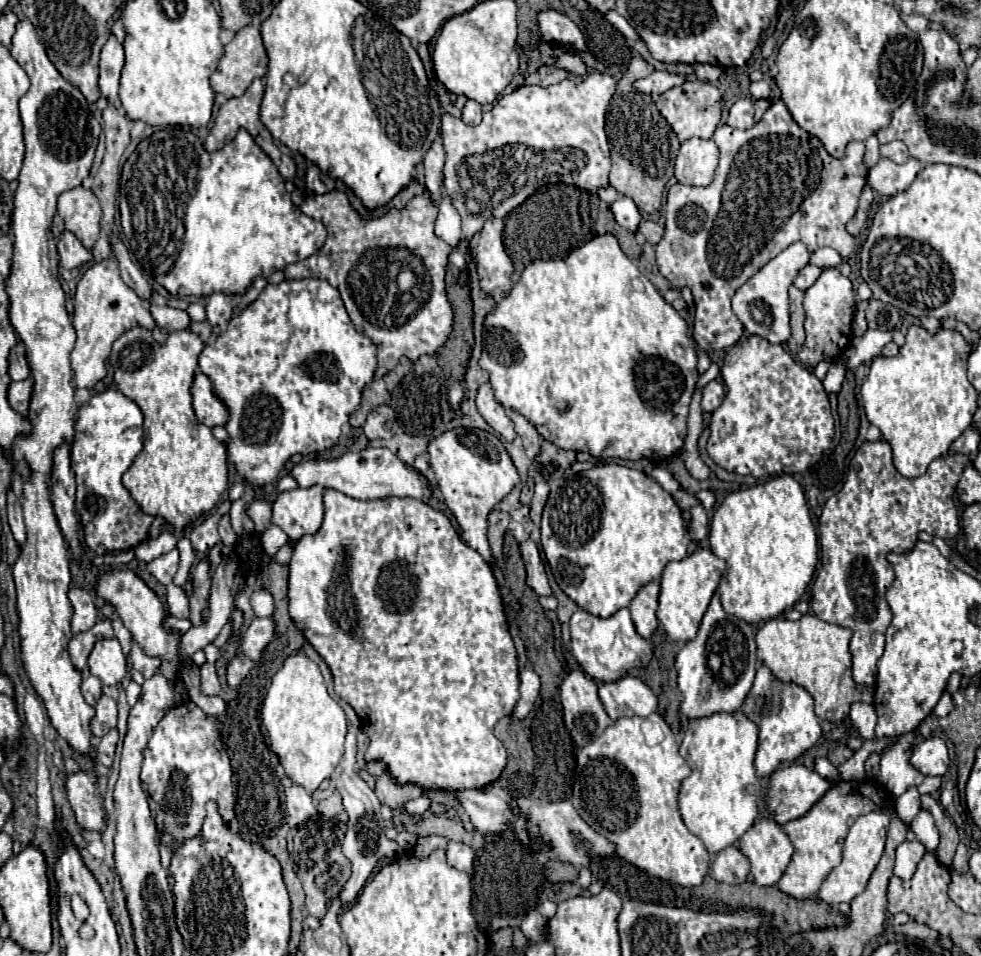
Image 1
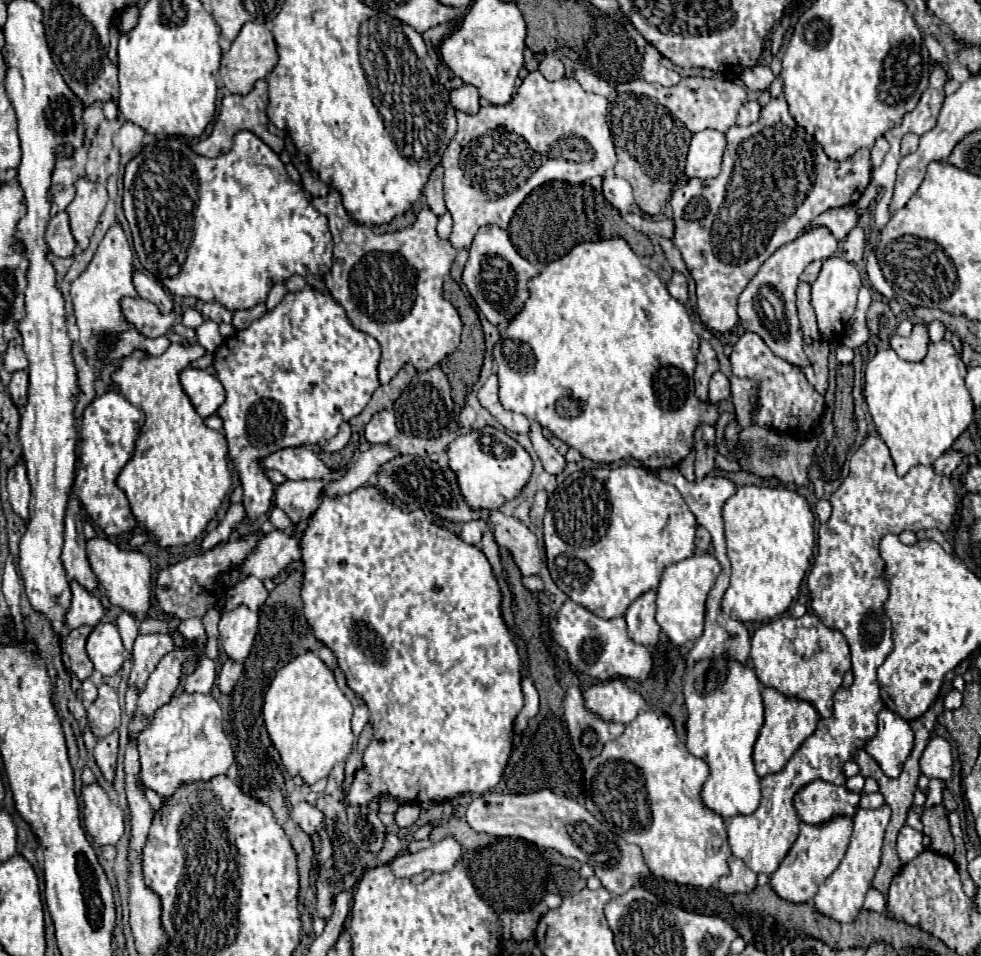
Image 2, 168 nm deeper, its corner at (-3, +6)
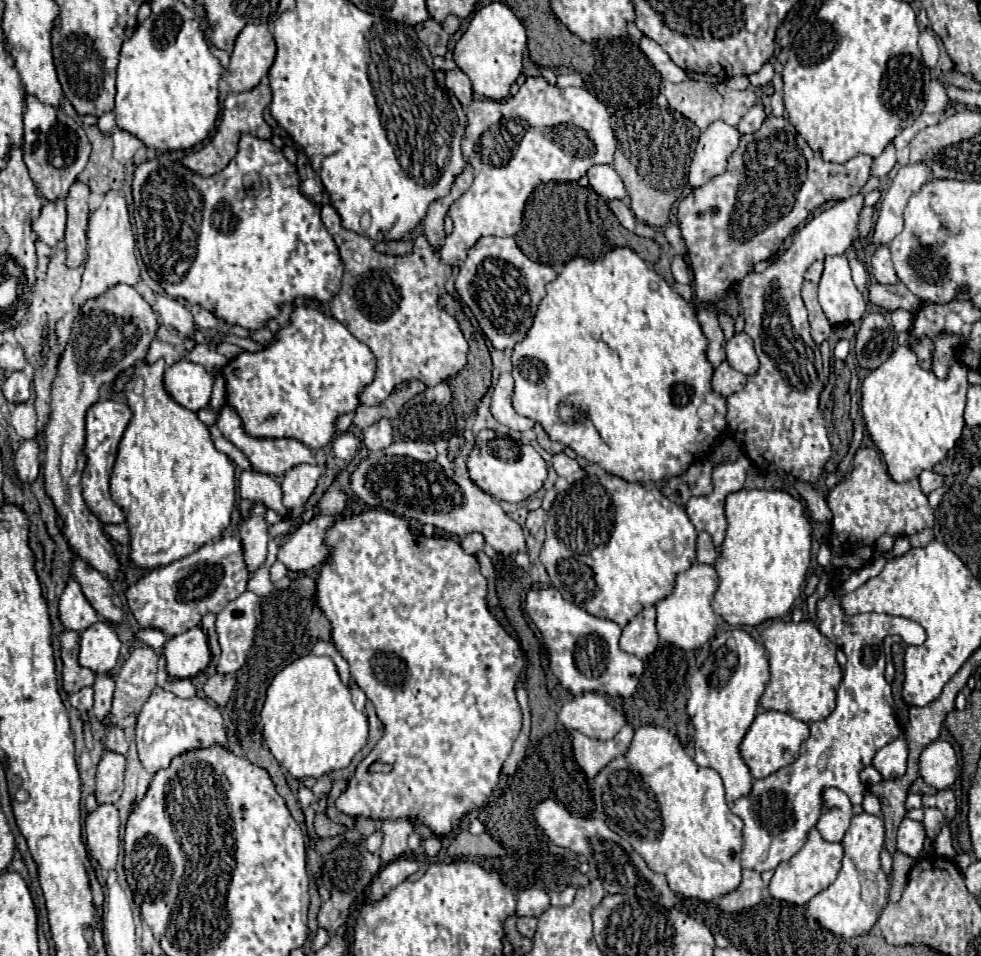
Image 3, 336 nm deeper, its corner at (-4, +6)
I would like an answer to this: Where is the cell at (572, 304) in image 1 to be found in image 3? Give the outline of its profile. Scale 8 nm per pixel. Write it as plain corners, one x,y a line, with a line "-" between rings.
614,248
596,260
576,256
564,266
564,270
556,276
556,280
546,286
546,296
538,306
538,312
534,316
530,332
526,334
526,340
522,340
522,344
516,344
512,350
512,378
514,378
512,404
520,416
540,422
552,440
570,446
578,456
598,464
606,472
626,482
666,486
670,478
682,476
682,472
686,472
686,468
696,458
708,456
714,450
720,434
726,430
726,400
710,388
714,368
706,360
706,346
708,340
700,330
694,308
680,294
676,294
660,274
648,268
646,262
634,250

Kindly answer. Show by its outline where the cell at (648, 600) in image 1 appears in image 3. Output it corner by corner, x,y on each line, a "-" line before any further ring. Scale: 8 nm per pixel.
646,606
634,620
626,624
620,638
620,648
630,652
638,658
650,656
658,646
658,632
656,632
656,608

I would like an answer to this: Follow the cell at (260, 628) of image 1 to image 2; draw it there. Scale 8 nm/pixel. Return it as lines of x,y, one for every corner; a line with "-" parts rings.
245,604
225,610
219,622
219,636
227,658
243,662
254,644
259,618

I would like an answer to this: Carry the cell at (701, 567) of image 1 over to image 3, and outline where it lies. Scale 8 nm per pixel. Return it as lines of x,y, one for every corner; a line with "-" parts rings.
694,562
686,572
678,574
672,592
656,604
658,610
656,628
660,638
682,650
694,650
706,644
714,636
714,628
716,628
714,612
710,606
716,588
718,588
718,574
716,568
710,564

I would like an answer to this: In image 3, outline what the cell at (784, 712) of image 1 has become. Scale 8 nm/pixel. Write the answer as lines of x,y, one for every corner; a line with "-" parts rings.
760,708
760,712
756,714
746,738
742,740
742,756
744,762
748,764
750,772
754,778
766,778
772,772
792,764
798,758
798,748
800,744
810,736
810,728
806,722
802,720
794,720
790,714
778,712
778,710
764,710

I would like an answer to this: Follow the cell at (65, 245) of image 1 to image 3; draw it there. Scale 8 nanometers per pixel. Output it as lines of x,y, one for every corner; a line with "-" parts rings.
64,200
44,202
40,216
32,224
32,230
48,246
56,246
60,240
64,240
64,230
66,230
66,204
64,204

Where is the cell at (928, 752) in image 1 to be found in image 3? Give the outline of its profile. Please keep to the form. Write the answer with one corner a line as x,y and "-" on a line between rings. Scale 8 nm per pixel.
934,740
920,756
920,776
936,790
946,790
956,780
956,764
954,748
944,740

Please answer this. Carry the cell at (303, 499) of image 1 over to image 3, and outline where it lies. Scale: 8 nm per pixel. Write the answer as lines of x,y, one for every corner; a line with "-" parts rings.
300,464
286,472
286,476
282,480
282,492
284,492
284,506
290,512
304,508
304,504
308,502
308,498
314,492
316,482
322,476
322,472
324,472
324,464
316,464
316,466

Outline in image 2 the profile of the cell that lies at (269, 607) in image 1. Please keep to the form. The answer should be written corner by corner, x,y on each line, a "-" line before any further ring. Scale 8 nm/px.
247,576
233,588
229,588
223,600
223,610
235,608
237,604
247,604
253,612
257,612
265,600
267,600
267,588
263,586
263,582
255,576

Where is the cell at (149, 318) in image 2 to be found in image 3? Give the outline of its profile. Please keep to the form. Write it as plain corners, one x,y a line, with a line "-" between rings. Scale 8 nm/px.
118,284
116,288
108,290
104,296
100,296
98,300
88,300
82,308
80,314
74,320
72,326
72,334
70,340
62,352
62,360
58,364
58,378
54,380
54,388
52,388
52,418
46,426
46,450
44,450
44,486
46,486
46,494
54,500
54,506
58,508
58,512
62,514
66,528
64,534
70,542
70,546
74,548
74,552
86,560
94,570
102,572
108,580
122,580
124,578
124,570
120,566
118,554
110,542
110,538
104,534
100,520
88,510
84,498
82,498
82,488
80,488
80,476
86,464
86,454
84,454
84,416
86,410
98,400
98,390
104,382
112,382
122,370
130,368
136,364
136,360
142,360
152,344
152,340
156,338
158,332
158,318
152,312
150,304
130,286
126,284

